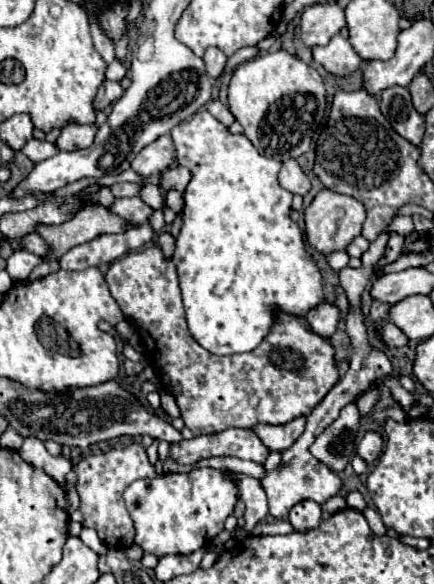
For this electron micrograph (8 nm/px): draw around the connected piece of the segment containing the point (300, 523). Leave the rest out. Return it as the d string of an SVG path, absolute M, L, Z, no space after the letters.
M315 501L297 503L289 513L289 521L295 529L315 529L321 523L319 503L315 503Z

